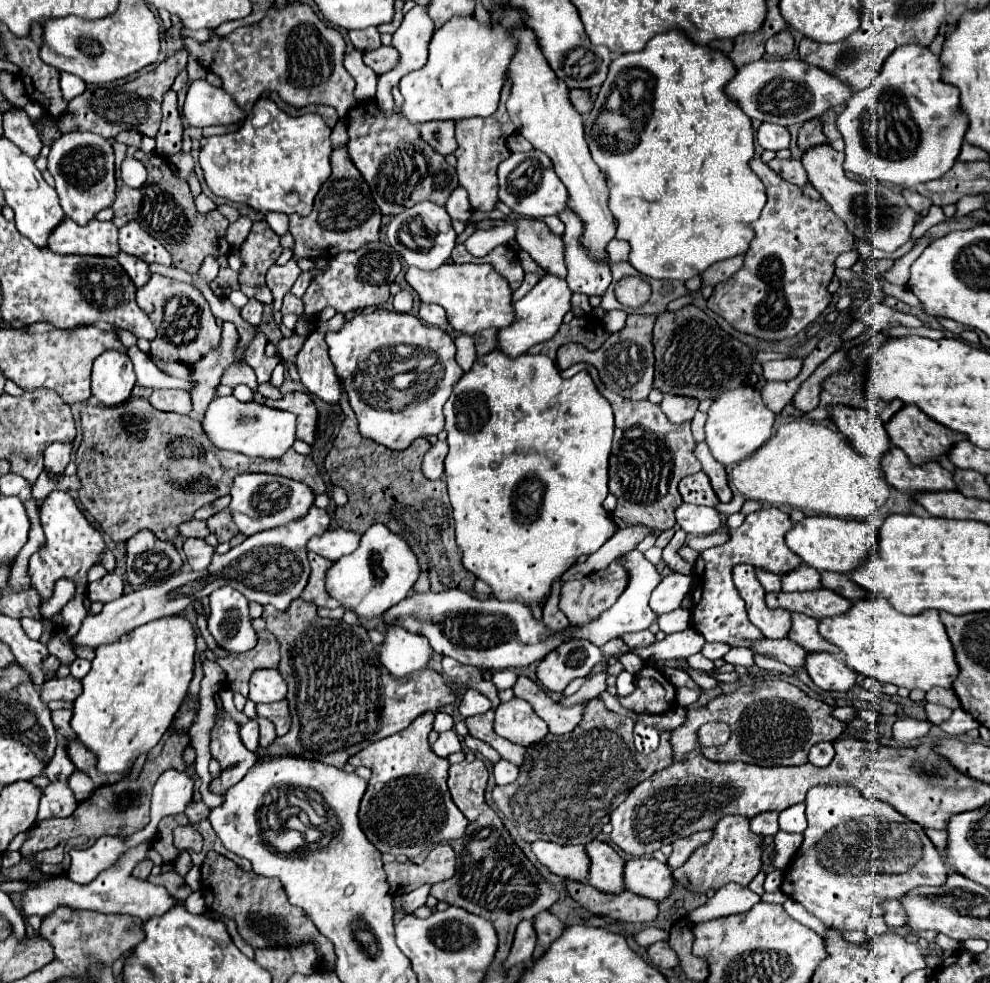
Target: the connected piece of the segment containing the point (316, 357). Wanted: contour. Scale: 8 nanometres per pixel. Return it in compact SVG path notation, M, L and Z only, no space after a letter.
M312 331L308 341L296 359L298 373L302 377L302 385L322 399L328 405L338 405L342 397L340 381L334 373L334 365L328 357L328 345L324 341L324 333Z

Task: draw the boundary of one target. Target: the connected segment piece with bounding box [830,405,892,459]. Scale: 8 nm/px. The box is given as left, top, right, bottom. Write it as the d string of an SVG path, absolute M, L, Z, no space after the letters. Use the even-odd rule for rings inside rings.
M836 405L830 409L830 413L840 433L852 443L852 447L858 453L880 459L892 447L888 433L884 429L884 423L876 415L870 415L866 409ZM868 415L870 415L870 421L868 421Z

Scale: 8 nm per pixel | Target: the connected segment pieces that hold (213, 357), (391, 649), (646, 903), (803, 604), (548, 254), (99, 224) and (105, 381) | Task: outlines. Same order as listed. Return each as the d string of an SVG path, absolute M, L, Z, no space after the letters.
M224 323L222 325L222 341L218 345L218 349L212 349L206 357L202 357L202 361L196 361L194 365L190 365L190 375L192 375L192 383L194 387L190 389L192 395L192 411L198 417L204 417L210 401L216 397L216 387L220 385L220 379L224 375L224 371L232 365L234 361L234 345L240 343L234 323Z
M394 625L386 627L384 637L386 637L384 645L378 645L376 651L382 665L394 677L404 677L408 673L428 667L432 647L428 645L426 637L412 635L402 627L394 627Z
M568 881L568 893L582 903L586 909L598 915L606 915L618 921L642 921L650 923L658 917L658 903L646 897L636 897L630 891L622 891L620 895L606 895L592 885L582 885L576 881Z
M818 589L810 593L768 593L766 603L770 609L782 607L790 613L804 613L808 617L814 617L816 621L842 615L852 607L852 601L844 599L838 593L832 593L830 589Z
M520 219L516 221L516 241L530 257L546 271L558 277L566 277L566 261L562 257L564 245L562 237L554 235L544 221L538 219Z
M64 219L56 231L50 235L50 249L54 253L66 253L66 255L98 255L98 257L118 257L118 229L112 221L90 221L90 225L80 227L70 219Z
M118 351L96 357L92 369L92 395L104 405L120 405L128 401L136 375L128 355Z

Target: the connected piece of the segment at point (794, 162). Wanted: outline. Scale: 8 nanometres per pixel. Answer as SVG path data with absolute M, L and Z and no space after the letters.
M774 157L768 167L778 173L782 179L798 185L798 187L804 187L808 183L808 177L806 177L806 171L802 167L802 161L800 159L794 159L794 157L788 157L788 159L778 159Z

